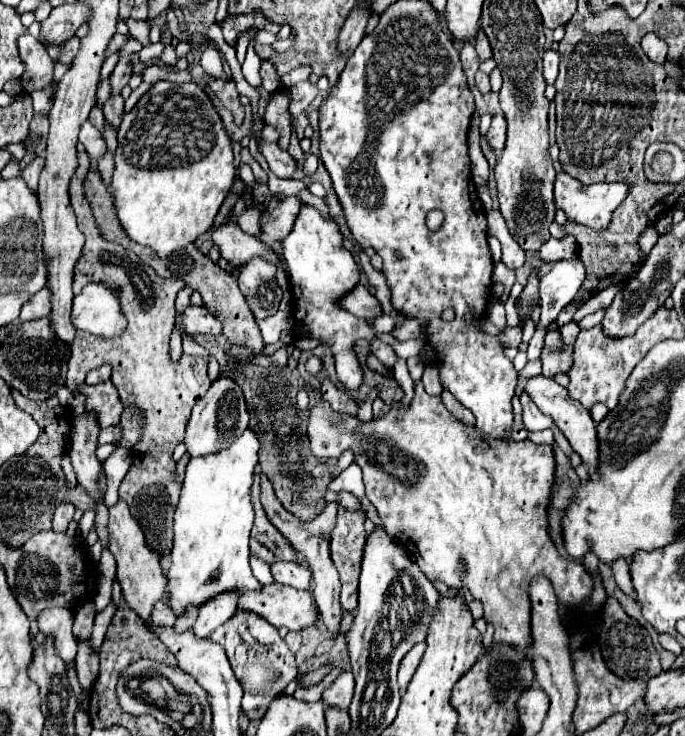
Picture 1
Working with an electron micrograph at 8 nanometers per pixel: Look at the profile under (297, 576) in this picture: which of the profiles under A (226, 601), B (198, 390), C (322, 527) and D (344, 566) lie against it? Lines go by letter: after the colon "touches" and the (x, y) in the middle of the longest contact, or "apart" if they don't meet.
A: apart
B: apart
C: touches (310, 570)
D: apart

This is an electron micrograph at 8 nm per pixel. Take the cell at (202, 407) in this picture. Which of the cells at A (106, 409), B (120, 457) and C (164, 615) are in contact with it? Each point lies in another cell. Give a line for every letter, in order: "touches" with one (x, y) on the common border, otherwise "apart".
A: apart
B: apart
C: apart

